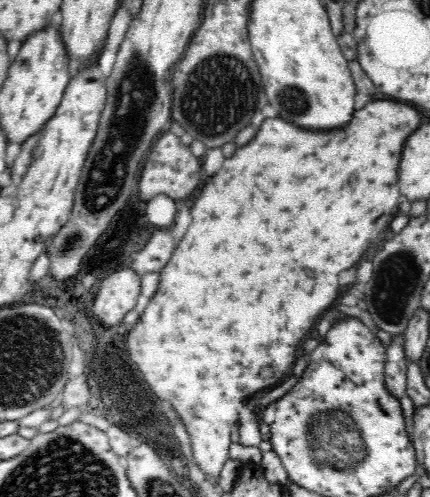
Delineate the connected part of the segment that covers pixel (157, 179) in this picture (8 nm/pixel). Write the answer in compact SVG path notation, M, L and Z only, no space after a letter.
M166 133L158 139L158 143L150 149L150 153L146 157L138 193L144 201L148 201L148 199L152 199L154 195L160 195L160 193L166 193L172 199L184 199L200 185L200 181L202 181L202 177L200 177L198 157L194 157L192 151L186 145L182 145L182 141L176 135Z

